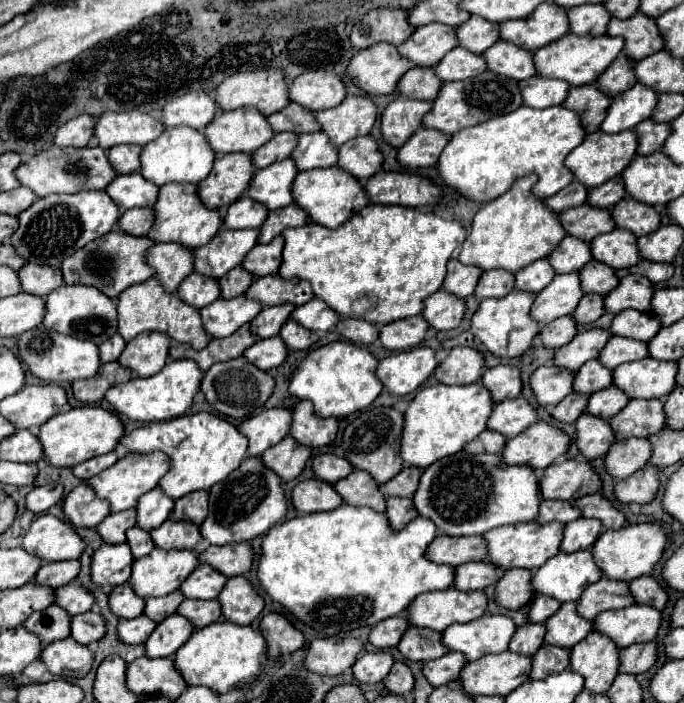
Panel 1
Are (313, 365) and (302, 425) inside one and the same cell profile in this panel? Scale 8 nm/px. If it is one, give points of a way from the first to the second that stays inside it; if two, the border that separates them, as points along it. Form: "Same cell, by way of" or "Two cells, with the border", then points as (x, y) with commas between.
Two cells, with the border (297, 401), (309, 400), (313, 404), (313, 411), (317, 417), (322, 417), (323, 419), (334, 417), (338, 420)

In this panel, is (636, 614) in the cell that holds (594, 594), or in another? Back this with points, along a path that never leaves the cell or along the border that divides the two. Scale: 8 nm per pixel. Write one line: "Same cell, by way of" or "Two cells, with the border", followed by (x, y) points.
Two cells, with the border (593, 622), (593, 619), (599, 613), (608, 610), (621, 610), (625, 607), (630, 607), (634, 604)

